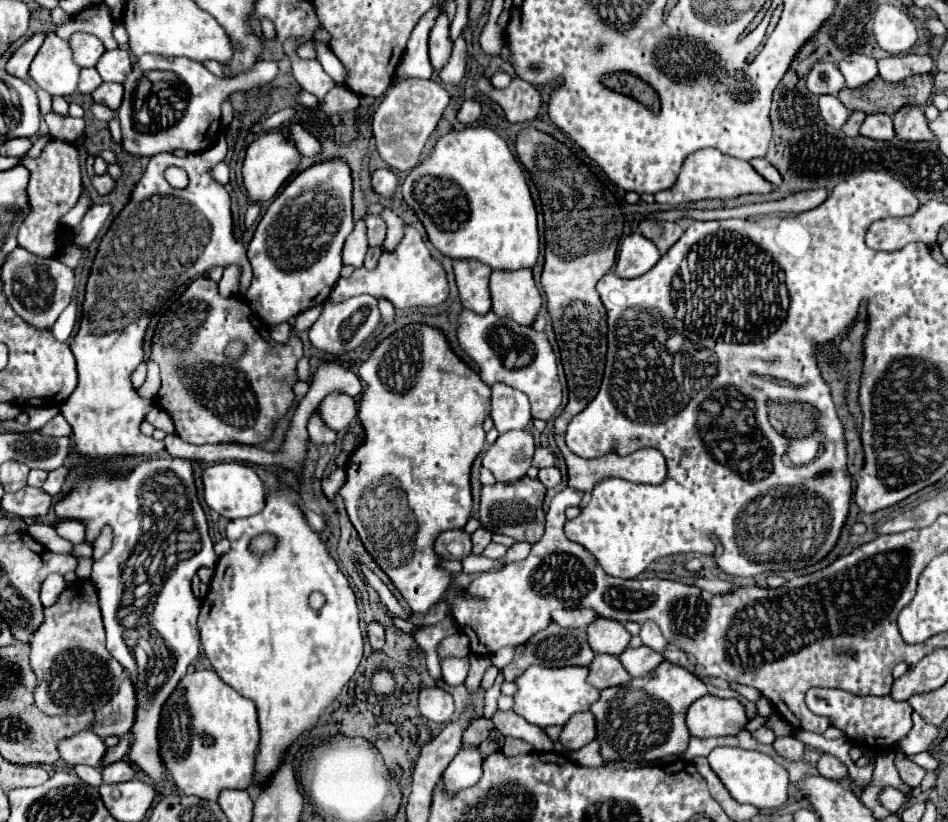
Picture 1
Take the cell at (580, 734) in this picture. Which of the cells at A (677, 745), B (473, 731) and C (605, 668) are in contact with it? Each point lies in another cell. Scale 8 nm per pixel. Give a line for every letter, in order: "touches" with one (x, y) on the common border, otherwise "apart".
A: touches (594, 723)
B: apart
C: apart

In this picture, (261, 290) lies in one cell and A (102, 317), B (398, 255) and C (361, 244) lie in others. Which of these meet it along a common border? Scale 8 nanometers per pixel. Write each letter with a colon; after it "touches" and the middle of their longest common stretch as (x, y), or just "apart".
A: touches (251, 271)
B: touches (332, 288)
C: touches (343, 244)

